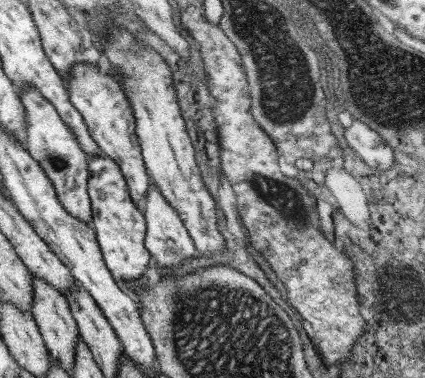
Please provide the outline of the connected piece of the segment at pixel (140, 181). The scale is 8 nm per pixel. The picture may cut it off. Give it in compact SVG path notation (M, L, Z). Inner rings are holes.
M73 65L71 77L65 82L71 104L79 111L87 124L88 132L102 149L105 156L117 162L123 178L126 180L130 196L136 206L144 213L146 192L151 185L150 175L147 173L144 157L141 153L139 140L136 134L136 121L133 116L128 97L122 90L122 85L117 80L103 73L99 67L91 65Z

